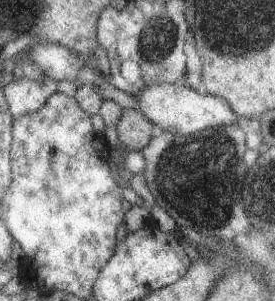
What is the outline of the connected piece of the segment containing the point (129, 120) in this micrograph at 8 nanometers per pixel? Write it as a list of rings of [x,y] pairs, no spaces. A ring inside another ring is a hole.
[[[125,109],[116,123],[119,140],[130,151],[141,151],[153,138],[154,124],[140,111]]]

